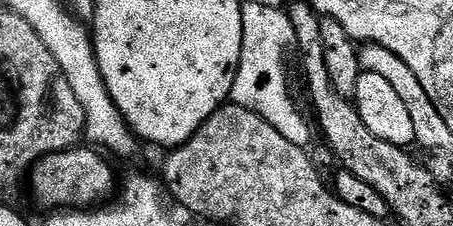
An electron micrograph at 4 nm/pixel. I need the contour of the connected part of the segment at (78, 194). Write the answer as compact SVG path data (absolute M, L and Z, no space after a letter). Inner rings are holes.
M77 145L71 151L55 151L52 155L45 155L30 171L32 195L42 206L52 207L48 209L88 209L103 204L109 198L107 195L118 187L118 179L116 183L116 175L107 161L99 150L84 145Z

